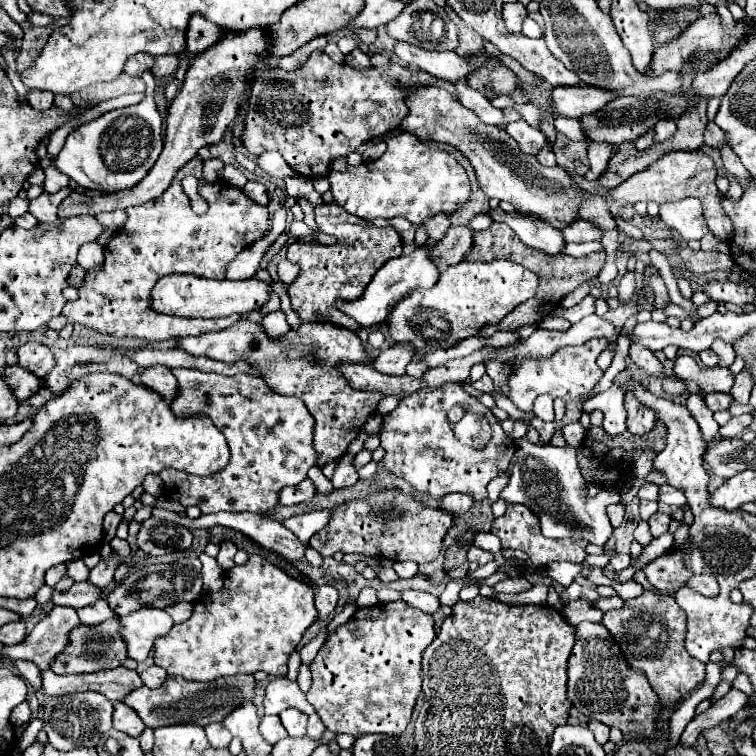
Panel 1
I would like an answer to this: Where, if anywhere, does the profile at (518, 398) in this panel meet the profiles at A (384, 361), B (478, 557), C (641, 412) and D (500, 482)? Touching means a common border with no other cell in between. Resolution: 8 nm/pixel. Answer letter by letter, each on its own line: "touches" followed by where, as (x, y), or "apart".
A: apart
B: apart
C: apart
D: apart

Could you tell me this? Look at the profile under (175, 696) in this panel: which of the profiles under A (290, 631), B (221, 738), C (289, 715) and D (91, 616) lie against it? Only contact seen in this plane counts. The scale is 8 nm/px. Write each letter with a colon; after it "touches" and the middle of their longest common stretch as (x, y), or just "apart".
A: touches (210, 680)
B: touches (212, 722)
C: apart
D: apart

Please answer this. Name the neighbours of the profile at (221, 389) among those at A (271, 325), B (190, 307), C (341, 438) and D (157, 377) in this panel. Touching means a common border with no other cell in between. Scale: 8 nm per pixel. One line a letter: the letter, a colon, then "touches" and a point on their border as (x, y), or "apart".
A: apart
B: apart
C: touches (303, 404)
D: touches (175, 380)

